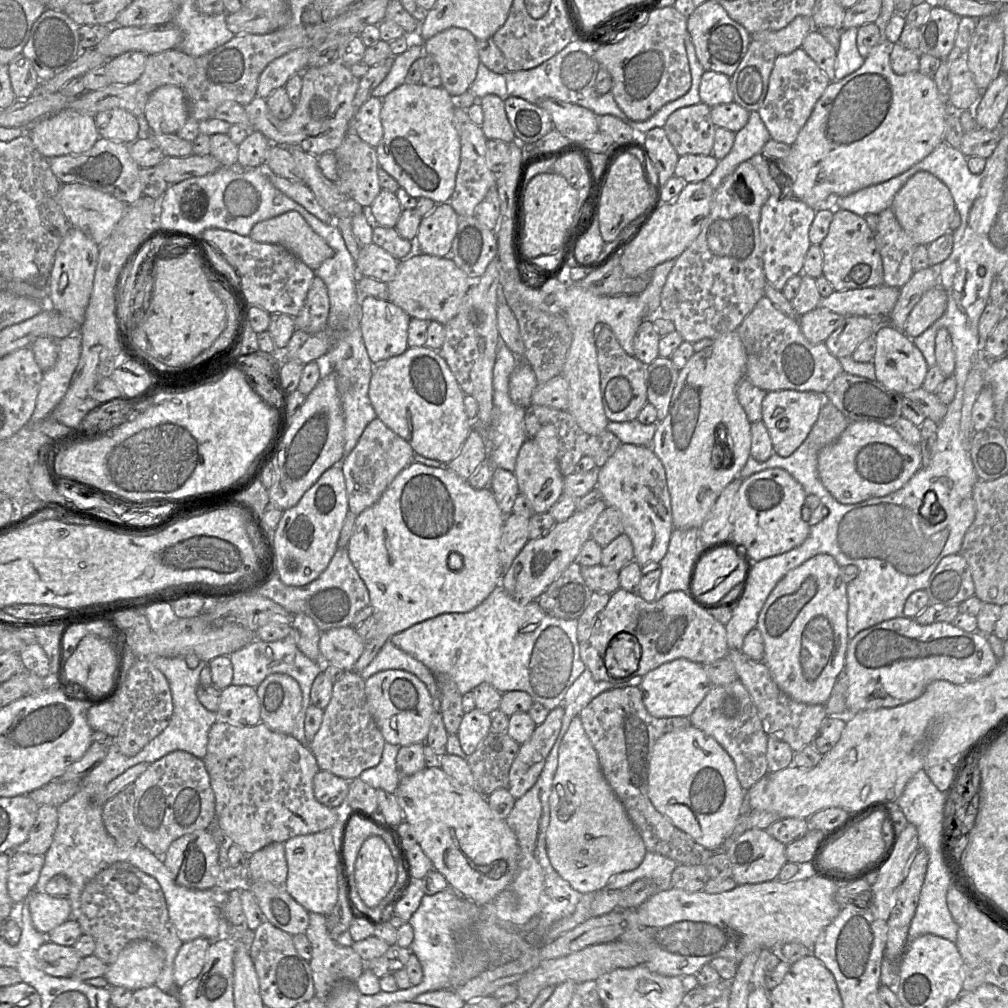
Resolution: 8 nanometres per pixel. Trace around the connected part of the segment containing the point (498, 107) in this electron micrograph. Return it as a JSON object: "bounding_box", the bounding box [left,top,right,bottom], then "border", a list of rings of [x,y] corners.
{"bounding_box":[477,94,515,144],"border":[[[488,94],[477,100],[484,113],[481,125],[486,138],[502,140],[508,144],[515,141],[515,133],[505,111],[505,102],[495,94]]]}

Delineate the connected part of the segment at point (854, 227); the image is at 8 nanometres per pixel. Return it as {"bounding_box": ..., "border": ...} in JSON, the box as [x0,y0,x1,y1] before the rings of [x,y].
{"bounding_box":[819,209,883,291],"border":[[[838,209],[829,225],[826,237],[819,244],[823,256],[822,275],[834,291],[861,289],[883,284],[883,265],[877,249],[874,231],[863,216]]]}

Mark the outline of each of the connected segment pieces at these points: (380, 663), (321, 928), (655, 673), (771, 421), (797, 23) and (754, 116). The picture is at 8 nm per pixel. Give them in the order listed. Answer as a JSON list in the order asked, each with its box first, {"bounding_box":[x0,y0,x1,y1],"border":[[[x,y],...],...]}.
[{"bounding_box":[360,640,439,703],"border":[[[390,640],[386,641],[372,662],[360,672],[366,681],[372,675],[384,670],[404,670],[419,678],[429,690],[435,703],[439,703],[439,690],[431,671],[420,661],[397,648]]]},{"bounding_box":[305,913,365,1000],"border":[[[309,913],[309,925],[305,934],[312,946],[312,958],[309,965],[312,970],[316,998],[327,1000],[333,986],[340,981],[356,983],[365,971],[365,962],[352,946],[340,946],[336,940],[332,939],[326,927],[326,916]]]},{"bounding_box":[638,658,712,718],"border":[[[678,658],[651,670],[638,686],[643,703],[650,715],[656,718],[690,717],[712,688],[703,665],[685,658]]]},{"bounding_box":[762,390,825,457],"border":[[[795,390],[769,391],[762,401],[762,420],[772,441],[773,452],[789,457],[804,442],[815,424],[825,395]]]},{"bounding_box":[751,16,814,55],"border":[[[805,16],[796,17],[785,28],[779,31],[761,31],[751,36],[751,40],[757,40],[769,45],[777,55],[788,55],[801,48],[803,40],[814,29],[811,18]]]},{"bounding_box":[703,111,770,190],"border":[[[758,111],[750,112],[747,124],[735,133],[730,152],[718,160],[716,168],[703,182],[715,190],[741,162],[748,161],[755,154],[762,153],[762,148],[769,139],[770,134]]]}]

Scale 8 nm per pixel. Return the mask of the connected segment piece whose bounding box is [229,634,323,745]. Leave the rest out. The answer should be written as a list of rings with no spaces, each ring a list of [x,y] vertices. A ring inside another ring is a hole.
[[[291,634],[274,642],[255,639],[253,642],[229,655],[232,664],[233,685],[247,685],[256,688],[268,675],[273,673],[286,674],[299,684],[302,693],[301,709],[296,717],[295,727],[291,736],[303,745],[308,745],[304,731],[306,710],[311,705],[310,691],[316,676],[322,671],[323,663],[316,663],[305,656],[297,647]]]

